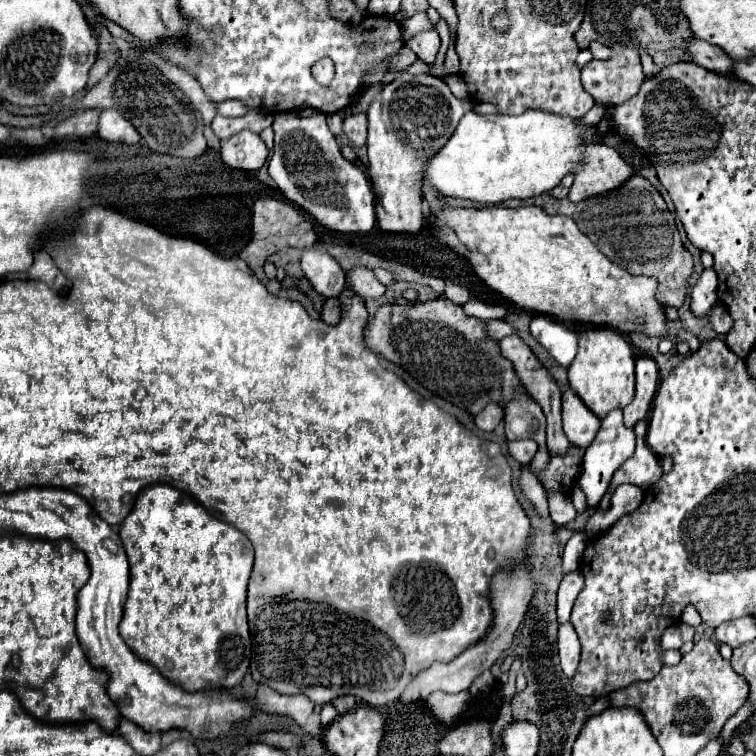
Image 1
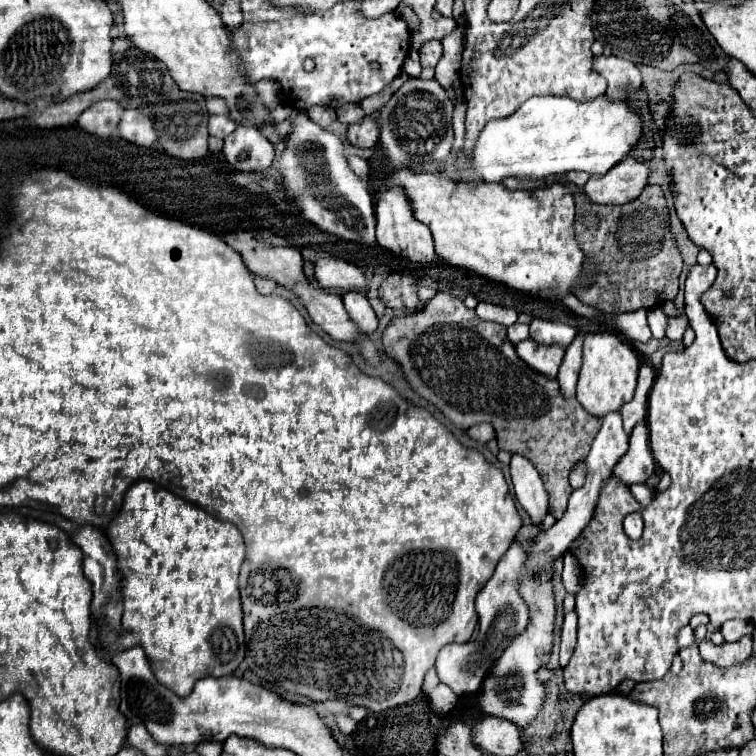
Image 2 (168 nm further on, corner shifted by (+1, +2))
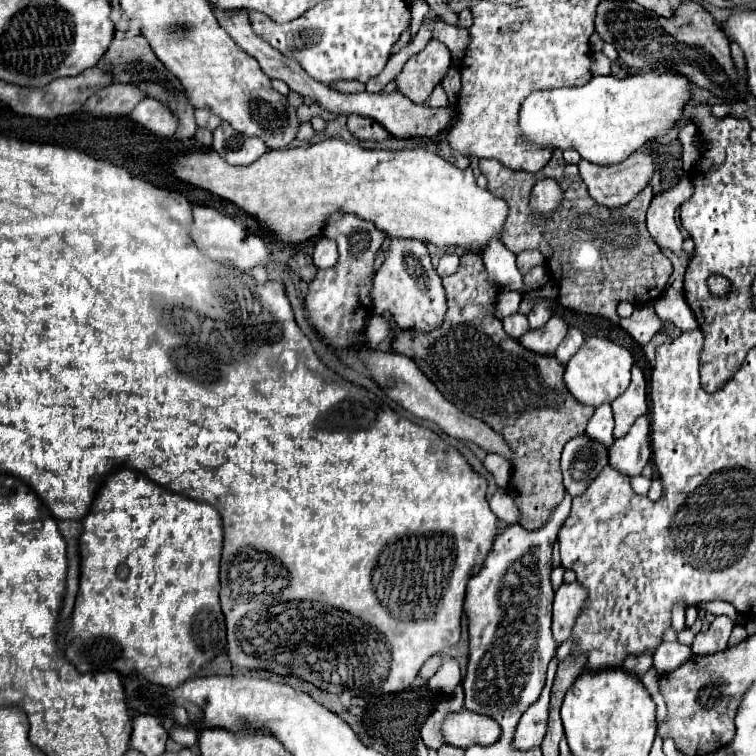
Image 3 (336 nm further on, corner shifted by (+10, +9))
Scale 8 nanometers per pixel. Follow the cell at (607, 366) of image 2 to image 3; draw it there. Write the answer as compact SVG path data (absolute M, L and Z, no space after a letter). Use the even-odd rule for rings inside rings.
M598 336L587 337L582 348L572 356L572 360L566 364L564 382L570 394L586 406L598 408L604 402L616 400L620 394L626 392L630 384L630 368L634 364L634 358L628 348L620 346L618 342L612 342L608 338Z

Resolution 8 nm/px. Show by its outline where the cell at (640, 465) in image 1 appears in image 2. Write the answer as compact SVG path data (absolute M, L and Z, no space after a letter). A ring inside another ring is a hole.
M637 423L627 453L619 459L619 463L613 469L613 475L619 477L623 483L645 483L655 471L655 459L649 449L649 429L645 423Z

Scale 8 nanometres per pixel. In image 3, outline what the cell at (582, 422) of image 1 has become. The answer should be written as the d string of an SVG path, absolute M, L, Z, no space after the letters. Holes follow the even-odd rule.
M570 326L568 328L568 334L566 334L566 338L560 342L560 346L556 348L556 360L564 366L572 356L574 356L574 352L578 352L578 348L580 348L580 344L584 342L584 334L578 330L578 328L574 328L574 326Z

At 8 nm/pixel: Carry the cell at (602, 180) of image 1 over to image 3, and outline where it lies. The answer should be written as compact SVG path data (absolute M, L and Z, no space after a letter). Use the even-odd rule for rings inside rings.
M634 152L624 162L612 164L612 166L596 166L586 160L580 160L578 168L580 168L580 176L582 176L584 184L588 186L590 196L598 204L608 206L608 208L616 208L616 206L630 202L650 182L650 176L654 174L654 162L652 162L650 154L644 154L644 152Z

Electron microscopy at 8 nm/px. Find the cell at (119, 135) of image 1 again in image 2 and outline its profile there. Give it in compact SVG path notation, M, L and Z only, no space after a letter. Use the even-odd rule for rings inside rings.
M127 109L119 123L119 135L129 143L149 147L157 141L157 131L153 127L153 119L137 109Z

